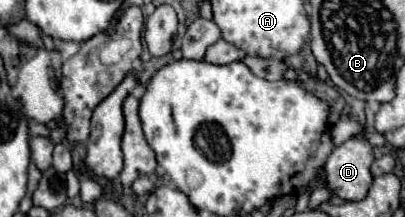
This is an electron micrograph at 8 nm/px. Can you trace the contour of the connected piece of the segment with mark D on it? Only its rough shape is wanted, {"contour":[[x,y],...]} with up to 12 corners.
{"contour":[[349,139],[325,161],[327,189],[361,201],[373,181],[373,149]]}

